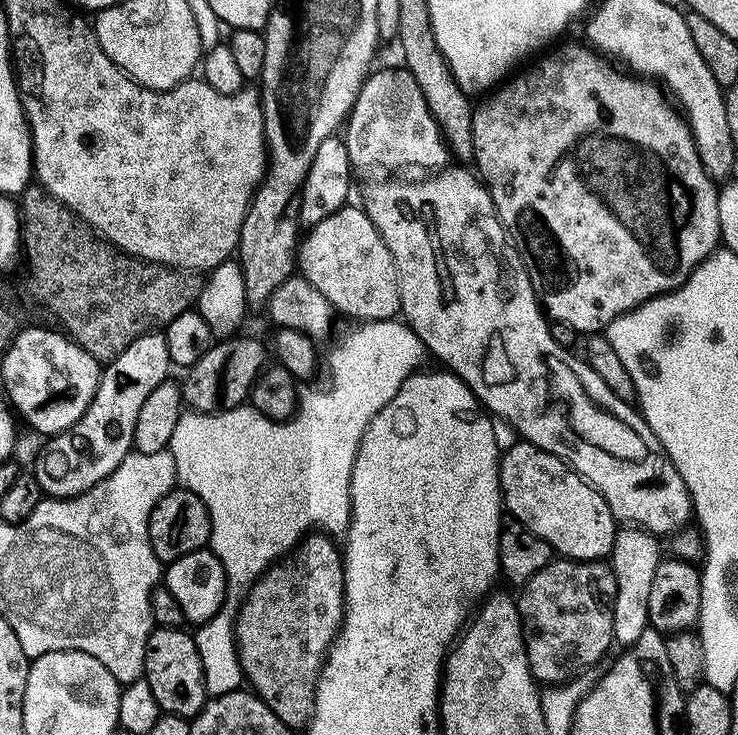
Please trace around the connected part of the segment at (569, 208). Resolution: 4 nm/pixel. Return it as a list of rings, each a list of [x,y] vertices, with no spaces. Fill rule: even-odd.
[[[557,43],[548,50],[553,52],[545,51],[543,53],[545,56],[541,60],[533,59],[524,66],[529,68],[521,67],[511,78],[505,79],[499,86],[491,89],[481,99],[485,100],[480,105],[477,103],[473,107],[472,160],[479,179],[494,202],[494,210],[500,219],[500,225],[508,233],[509,241],[515,248],[516,255],[520,257],[521,264],[524,265],[528,281],[536,291],[536,299],[539,300],[541,309],[552,320],[566,322],[566,326],[570,326],[573,333],[603,333],[620,315],[634,311],[647,300],[654,299],[655,296],[665,296],[685,284],[688,275],[706,257],[717,251],[720,244],[718,188],[702,166],[702,158],[696,149],[687,120],[670,103],[661,85],[613,66],[587,43],[564,43]]]

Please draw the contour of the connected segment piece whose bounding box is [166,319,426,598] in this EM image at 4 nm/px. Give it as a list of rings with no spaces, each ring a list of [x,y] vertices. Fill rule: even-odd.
[[[373,320],[371,322],[361,323],[359,326],[352,326],[348,333],[333,346],[328,352],[328,376],[321,375],[313,379],[307,385],[308,389],[301,391],[298,396],[298,403],[295,412],[286,420],[269,420],[268,417],[256,411],[251,406],[239,406],[232,409],[226,409],[211,414],[196,412],[193,410],[181,411],[177,418],[177,424],[174,426],[173,436],[168,442],[167,451],[172,455],[172,461],[176,467],[176,479],[189,492],[198,494],[210,514],[212,523],[212,533],[208,539],[210,551],[216,555],[222,562],[224,573],[228,579],[228,596],[234,598],[243,597],[244,593],[252,587],[252,583],[260,575],[271,568],[277,560],[285,554],[291,553],[292,549],[304,539],[305,536],[312,533],[327,534],[333,538],[340,538],[348,531],[348,523],[352,521],[352,507],[350,506],[350,474],[354,470],[354,458],[358,454],[358,446],[362,442],[362,434],[366,434],[366,426],[398,394],[402,382],[407,376],[412,375],[413,371],[421,367],[420,364],[426,357],[426,349],[423,342],[414,334],[414,330],[409,328],[407,323],[395,320]]]

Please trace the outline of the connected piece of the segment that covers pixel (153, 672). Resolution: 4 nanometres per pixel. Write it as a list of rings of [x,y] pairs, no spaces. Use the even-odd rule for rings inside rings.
[[[153,627],[148,639],[148,649],[144,659],[143,679],[150,682],[150,691],[158,702],[161,713],[170,716],[195,718],[209,699],[202,674],[202,658],[198,658],[196,637],[183,627]]]

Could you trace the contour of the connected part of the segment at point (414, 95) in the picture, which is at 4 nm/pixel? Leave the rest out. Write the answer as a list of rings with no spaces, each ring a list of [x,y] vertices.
[[[403,66],[397,68],[377,67],[364,80],[362,90],[354,102],[351,113],[346,121],[348,136],[348,160],[353,169],[360,168],[432,168],[428,170],[440,170],[449,163],[450,153],[448,145],[444,142],[444,135],[440,133],[438,122],[430,114],[426,106],[426,98],[414,82],[414,78],[408,69]]]

